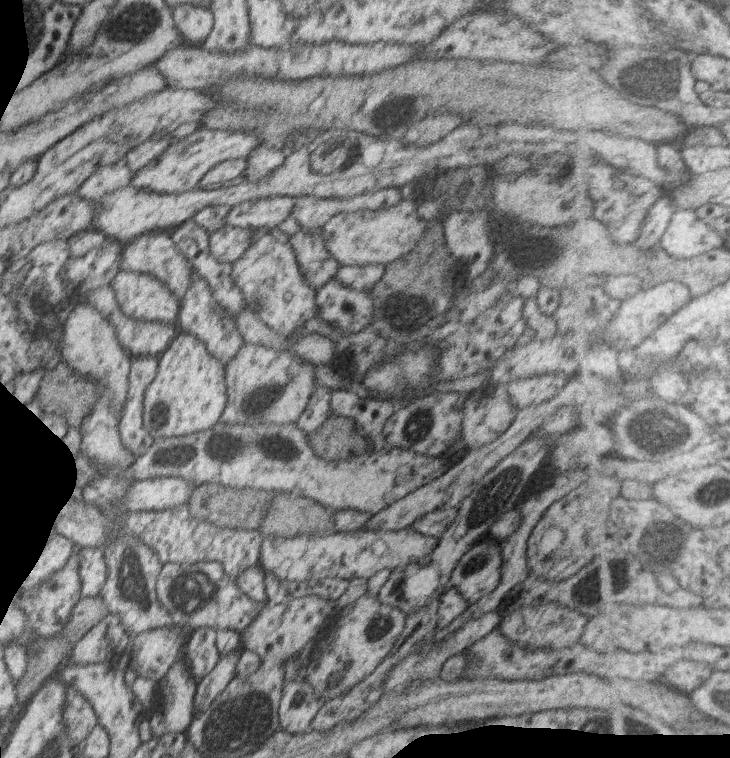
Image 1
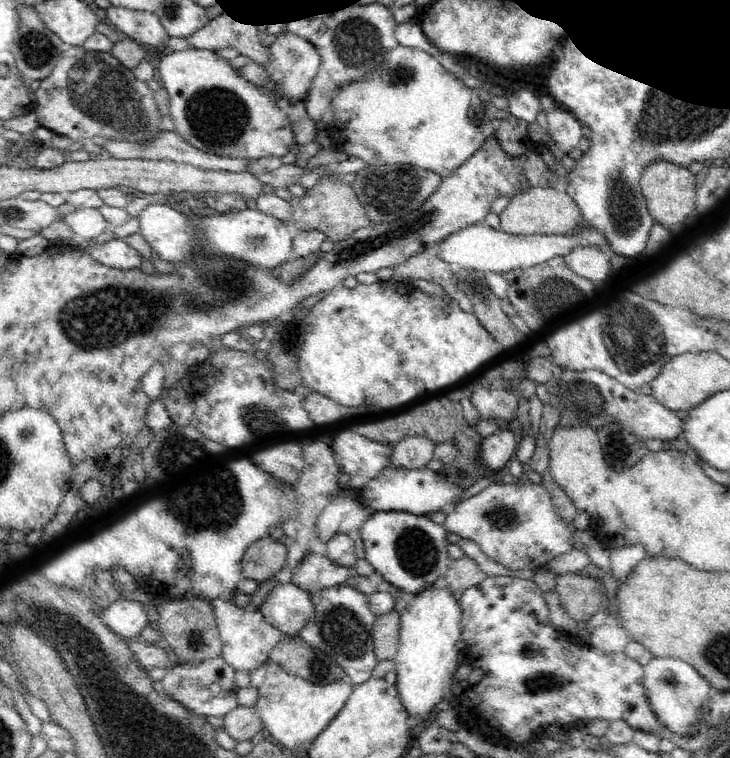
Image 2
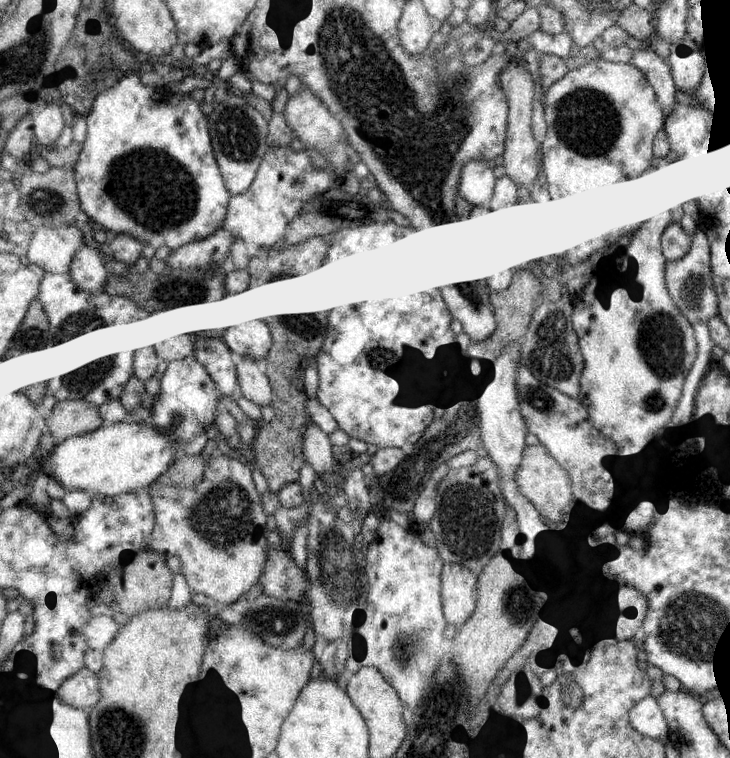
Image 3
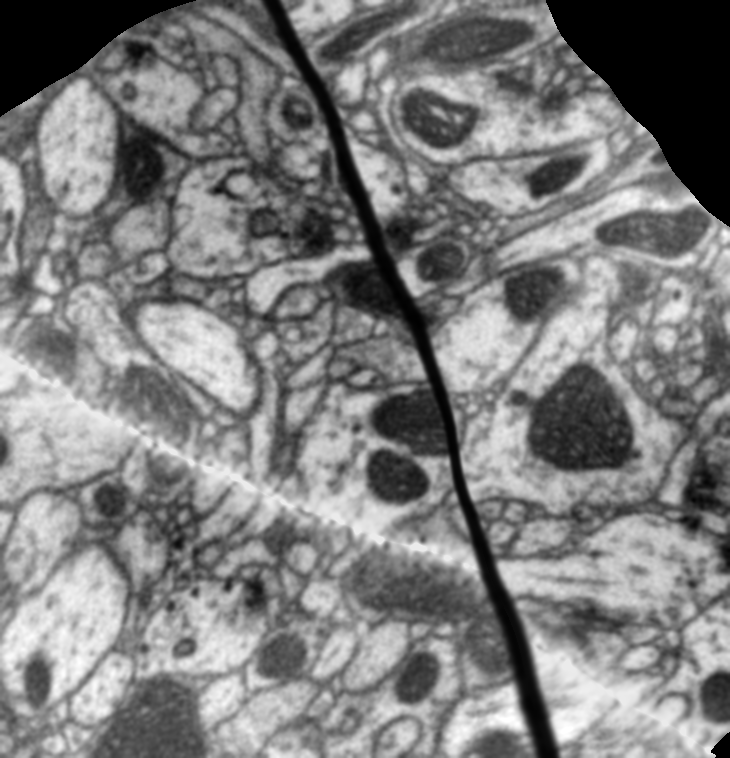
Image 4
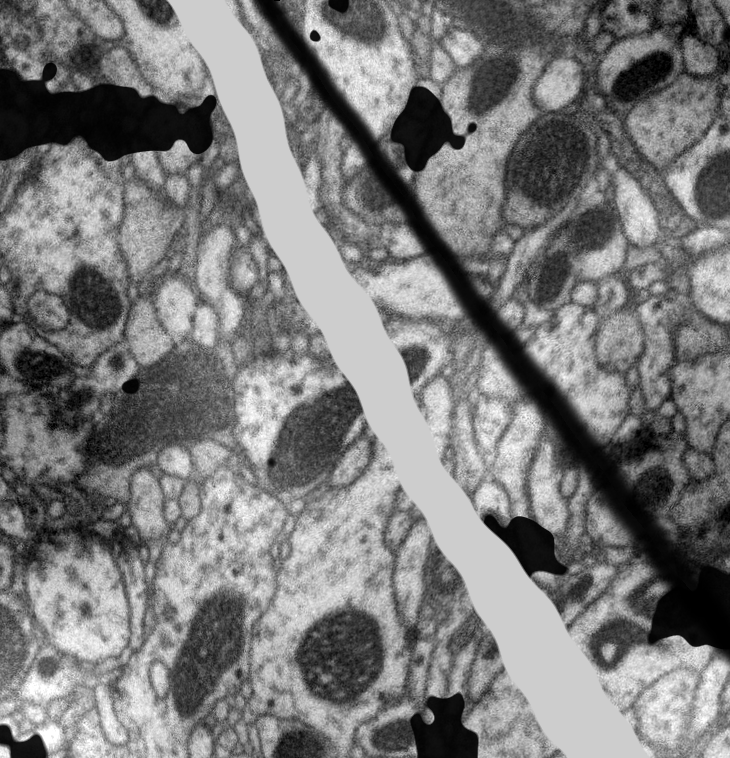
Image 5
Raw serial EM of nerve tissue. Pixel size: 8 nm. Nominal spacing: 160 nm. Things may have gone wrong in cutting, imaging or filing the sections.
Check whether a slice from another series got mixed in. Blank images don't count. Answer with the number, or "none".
1

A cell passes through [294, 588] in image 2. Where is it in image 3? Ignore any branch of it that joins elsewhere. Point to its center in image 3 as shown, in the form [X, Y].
[88, 269]

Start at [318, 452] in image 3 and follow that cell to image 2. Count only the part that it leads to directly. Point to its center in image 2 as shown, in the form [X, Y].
[494, 402]

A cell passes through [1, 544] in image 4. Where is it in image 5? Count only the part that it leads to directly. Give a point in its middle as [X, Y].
[462, 48]

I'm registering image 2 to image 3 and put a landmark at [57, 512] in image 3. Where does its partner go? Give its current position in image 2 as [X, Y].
[465, 674]

